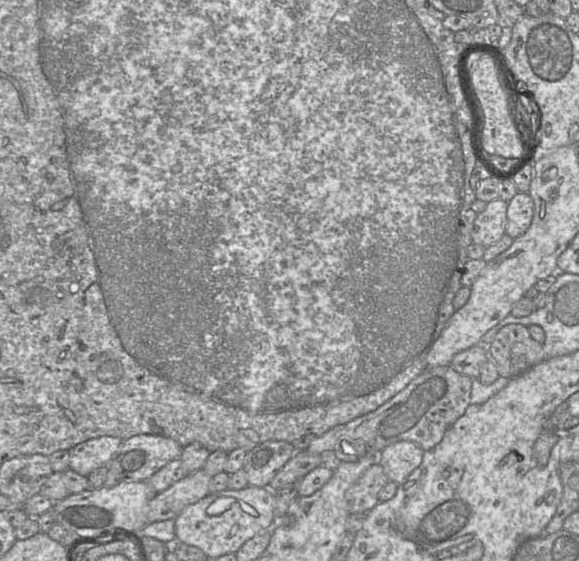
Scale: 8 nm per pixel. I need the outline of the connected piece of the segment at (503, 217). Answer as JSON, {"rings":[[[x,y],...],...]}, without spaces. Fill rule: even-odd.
{"rings":[[[502,199],[487,203],[484,211],[477,214],[472,228],[472,242],[489,247],[498,242],[506,231],[508,202]]]}

